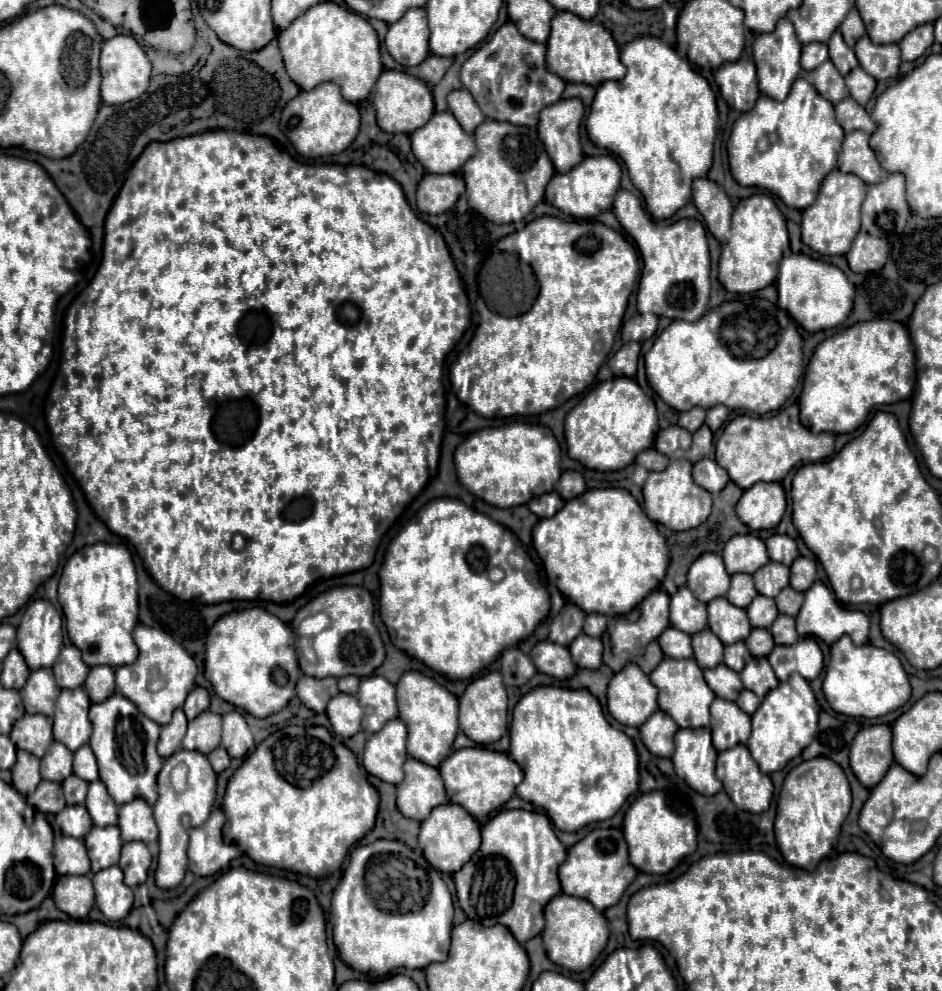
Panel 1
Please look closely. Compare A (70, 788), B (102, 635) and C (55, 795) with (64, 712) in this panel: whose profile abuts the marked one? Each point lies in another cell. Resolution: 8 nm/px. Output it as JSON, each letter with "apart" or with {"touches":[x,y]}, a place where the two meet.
{"A":"apart","B":"apart","C":"apart"}

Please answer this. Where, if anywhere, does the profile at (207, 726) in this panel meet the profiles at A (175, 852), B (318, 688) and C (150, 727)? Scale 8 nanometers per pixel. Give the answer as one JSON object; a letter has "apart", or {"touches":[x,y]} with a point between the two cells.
{"A":{"touches":[193,750]},"B":"apart","C":"apart"}

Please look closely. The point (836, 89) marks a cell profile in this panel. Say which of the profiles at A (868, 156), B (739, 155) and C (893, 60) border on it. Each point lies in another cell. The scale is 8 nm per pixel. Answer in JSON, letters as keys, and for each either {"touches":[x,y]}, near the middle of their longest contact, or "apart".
{"A":"apart","B":{"touches":[818,92]},"C":"apart"}

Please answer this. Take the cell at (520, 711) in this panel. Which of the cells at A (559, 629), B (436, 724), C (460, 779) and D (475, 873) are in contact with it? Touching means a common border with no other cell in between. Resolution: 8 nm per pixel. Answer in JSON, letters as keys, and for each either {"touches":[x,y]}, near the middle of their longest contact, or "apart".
{"A":"apart","B":"apart","C":{"touches":[519,767]},"D":{"touches":[546,814]}}

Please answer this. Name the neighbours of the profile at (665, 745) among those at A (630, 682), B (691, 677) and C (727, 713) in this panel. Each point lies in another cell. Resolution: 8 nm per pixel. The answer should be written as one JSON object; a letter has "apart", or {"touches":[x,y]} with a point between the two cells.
{"A":{"touches":[647,718]},"B":{"touches":[670,716]},"C":"apart"}

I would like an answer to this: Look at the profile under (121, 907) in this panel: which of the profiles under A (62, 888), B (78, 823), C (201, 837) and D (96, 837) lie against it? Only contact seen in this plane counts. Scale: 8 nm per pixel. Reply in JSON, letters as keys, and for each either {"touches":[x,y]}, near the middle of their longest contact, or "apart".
{"A":{"touches":[93,889]},"B":"apart","C":"apart","D":{"touches":[104,867]}}

